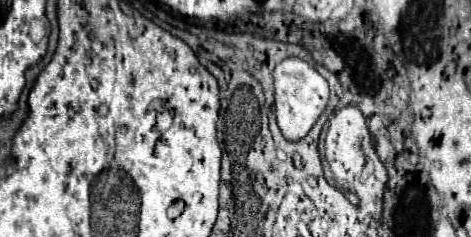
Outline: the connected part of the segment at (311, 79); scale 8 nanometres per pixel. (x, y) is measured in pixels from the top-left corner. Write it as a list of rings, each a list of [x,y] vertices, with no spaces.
[[[288,57],[280,61],[274,69],[274,87],[276,87],[276,119],[282,129],[282,135],[288,141],[298,141],[302,139],[316,119],[322,115],[322,111],[328,105],[328,83],[326,79],[304,59],[300,57]]]

